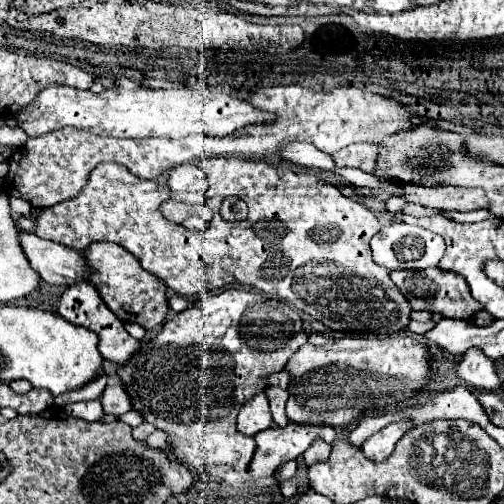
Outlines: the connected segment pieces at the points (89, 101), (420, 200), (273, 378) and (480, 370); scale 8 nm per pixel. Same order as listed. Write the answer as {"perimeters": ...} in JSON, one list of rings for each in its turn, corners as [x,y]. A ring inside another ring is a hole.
{"perimeters":[[[[54,85],[36,97],[28,107],[24,107],[20,113],[16,113],[16,119],[20,121],[20,127],[28,137],[40,137],[44,133],[52,133],[64,127],[76,127],[80,131],[88,131],[94,135],[110,135],[110,137],[166,137],[166,139],[180,139],[192,133],[208,133],[208,135],[230,135],[246,125],[268,125],[274,123],[276,115],[270,111],[262,111],[246,103],[244,99],[238,99],[236,95],[222,93],[216,89],[210,89],[206,85],[198,87],[184,87],[184,89],[146,89],[140,87],[136,91],[126,91],[120,87],[104,89],[102,93],[92,91],[80,91],[66,85]]],[[[398,183],[404,191],[404,201],[446,211],[476,211],[484,207],[484,191],[464,187],[422,187]]],[[[278,371],[278,373],[270,375],[270,379],[268,379],[270,387],[282,387],[282,389],[286,389],[288,383],[290,383],[290,373],[288,371]]],[[[476,347],[462,355],[456,367],[456,375],[476,389],[498,391],[502,387],[502,381],[494,371],[494,361],[486,359],[486,355],[482,355],[482,351]]]]}

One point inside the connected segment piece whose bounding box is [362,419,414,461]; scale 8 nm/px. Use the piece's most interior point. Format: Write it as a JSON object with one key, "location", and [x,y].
{"location":[380,445]}

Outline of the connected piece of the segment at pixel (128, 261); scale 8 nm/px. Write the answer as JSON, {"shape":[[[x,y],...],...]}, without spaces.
{"shape":[[[100,241],[90,245],[84,251],[90,267],[94,269],[94,275],[90,277],[90,283],[98,289],[104,303],[110,307],[110,311],[124,323],[138,323],[144,329],[152,329],[168,317],[168,301],[166,301],[166,285],[156,279],[150,271],[142,269],[140,261],[126,251],[124,247],[108,241]]]}

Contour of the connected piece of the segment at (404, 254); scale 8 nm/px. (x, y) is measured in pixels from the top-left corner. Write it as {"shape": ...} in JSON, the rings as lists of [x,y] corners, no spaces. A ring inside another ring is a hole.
{"shape":[[[396,221],[388,227],[382,227],[372,239],[370,239],[372,259],[380,267],[386,267],[388,271],[400,271],[400,269],[426,269],[432,265],[438,265],[442,259],[442,251],[446,249],[440,235],[434,235],[432,231],[426,231],[418,225],[408,225],[402,221]]]}

